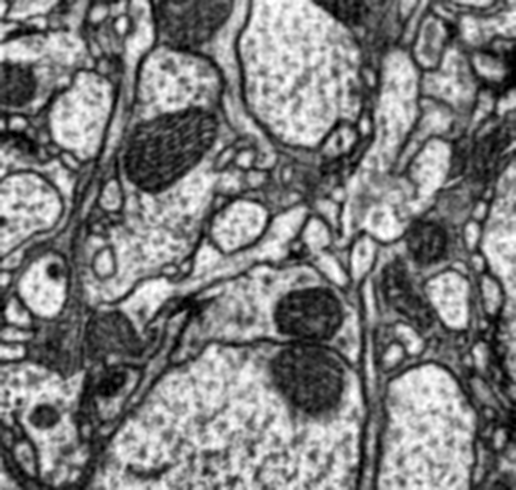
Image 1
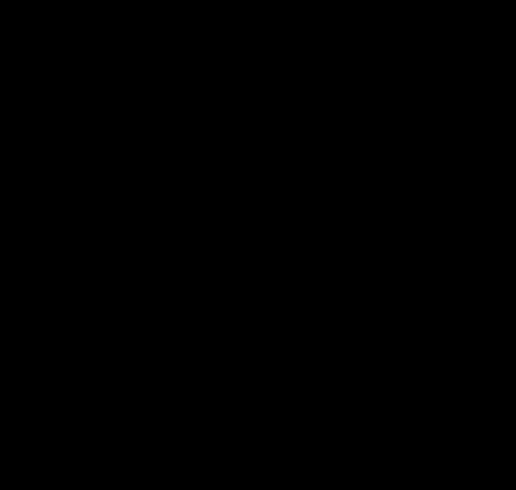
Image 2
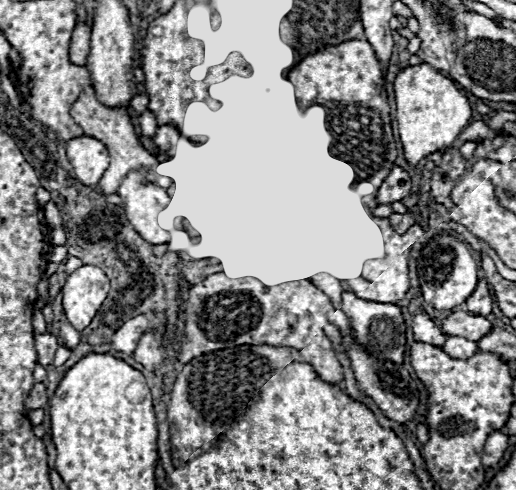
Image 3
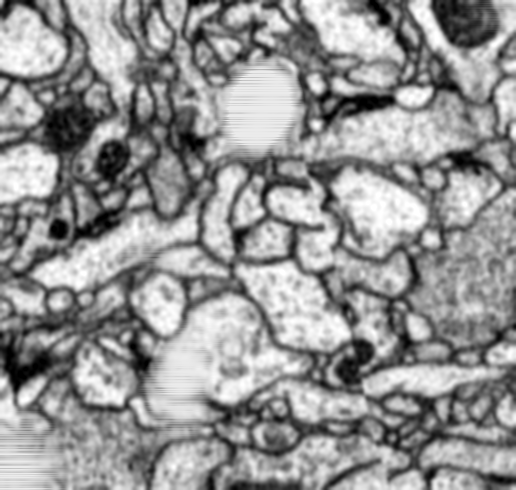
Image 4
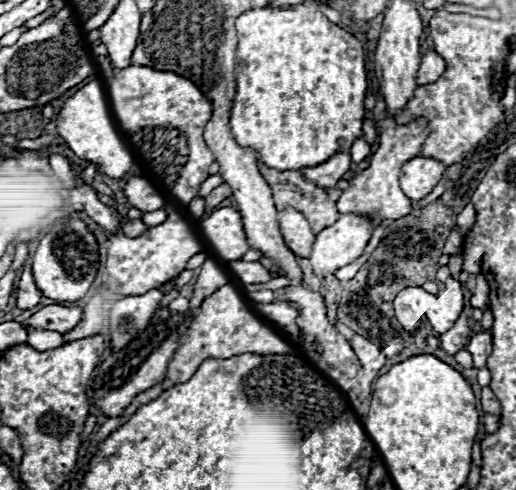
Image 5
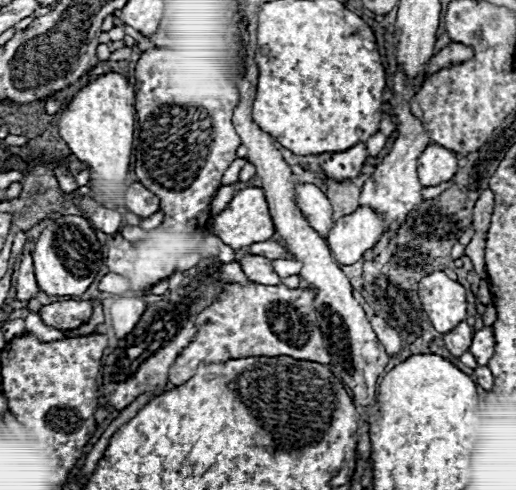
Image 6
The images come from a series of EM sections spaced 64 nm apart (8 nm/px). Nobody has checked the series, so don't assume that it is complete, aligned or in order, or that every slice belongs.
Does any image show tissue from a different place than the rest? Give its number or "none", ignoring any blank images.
4

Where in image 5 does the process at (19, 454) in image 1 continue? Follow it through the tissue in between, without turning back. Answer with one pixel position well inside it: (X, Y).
(6, 437)

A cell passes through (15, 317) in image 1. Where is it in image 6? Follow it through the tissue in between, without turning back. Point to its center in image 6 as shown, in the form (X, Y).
(28, 289)

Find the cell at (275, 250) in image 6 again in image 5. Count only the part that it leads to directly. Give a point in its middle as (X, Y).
(252, 273)

